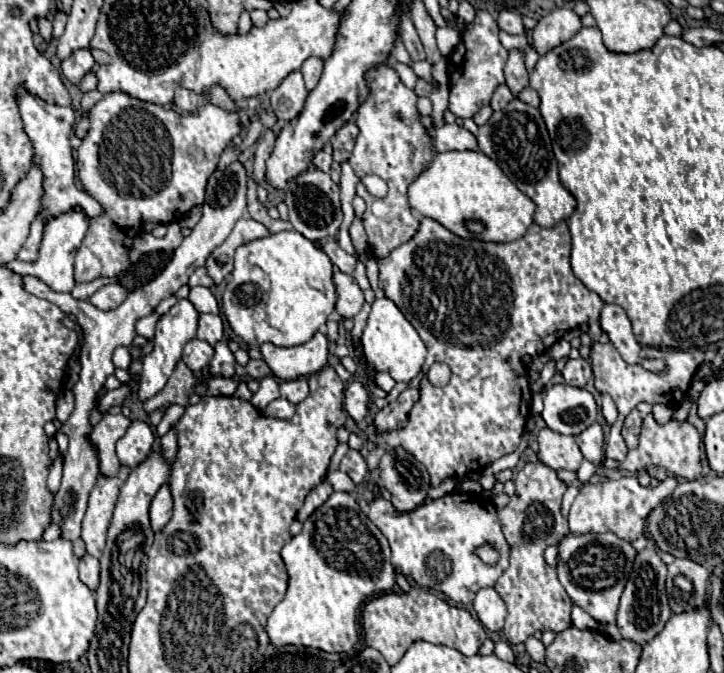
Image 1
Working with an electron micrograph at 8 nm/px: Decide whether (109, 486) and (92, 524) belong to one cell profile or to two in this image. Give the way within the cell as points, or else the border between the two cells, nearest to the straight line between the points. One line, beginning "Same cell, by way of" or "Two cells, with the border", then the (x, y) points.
Same cell, by way of (98, 511)

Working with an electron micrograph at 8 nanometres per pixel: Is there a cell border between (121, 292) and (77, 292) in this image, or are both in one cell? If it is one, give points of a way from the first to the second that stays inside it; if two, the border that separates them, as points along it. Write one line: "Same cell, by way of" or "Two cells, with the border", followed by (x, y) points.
Two cells, with the border (89, 300), (93, 293), (96, 293), (99, 289), (101, 289), (101, 287), (120, 282)

